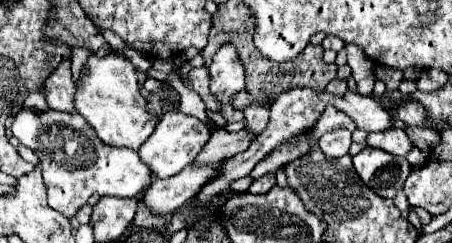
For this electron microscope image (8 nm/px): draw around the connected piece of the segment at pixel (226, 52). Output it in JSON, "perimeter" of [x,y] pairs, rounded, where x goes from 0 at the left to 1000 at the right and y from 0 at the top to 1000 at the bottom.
{"perimeter":[[[511,181],[489,189],[489,206],[476,222],[471,263],[462,272],[467,296],[467,370],[471,387],[493,420],[493,477],[502,502],[538,494],[538,461],[515,453],[507,428],[507,403],[529,379],[542,346],[542,296],[529,255],[524,206]]]}

